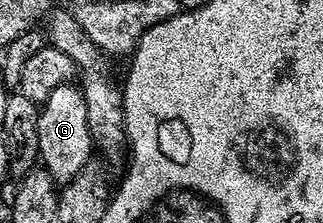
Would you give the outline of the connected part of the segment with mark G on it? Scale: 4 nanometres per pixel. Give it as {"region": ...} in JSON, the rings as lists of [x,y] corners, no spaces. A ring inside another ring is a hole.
{"region":[[[66,81],[46,97],[38,113],[38,153],[49,176],[64,185],[73,180],[83,168],[90,166],[89,154],[94,154],[93,138],[87,125],[87,105],[80,86]]]}

